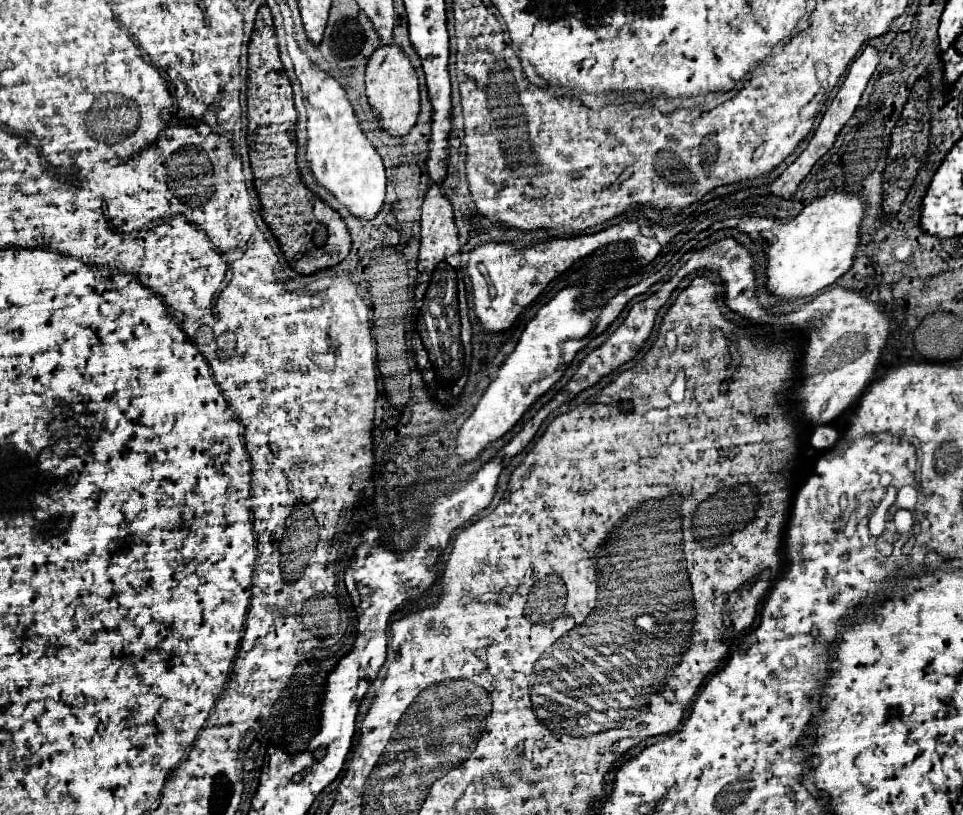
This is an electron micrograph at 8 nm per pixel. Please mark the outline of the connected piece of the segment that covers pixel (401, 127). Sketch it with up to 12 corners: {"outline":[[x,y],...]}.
{"outline":[[377,48],[365,70],[369,106],[391,138],[419,116],[405,52]]}

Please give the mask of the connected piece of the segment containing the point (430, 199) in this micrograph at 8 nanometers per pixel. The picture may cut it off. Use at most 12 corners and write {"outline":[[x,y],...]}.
{"outline":[[429,186],[421,216],[419,274],[439,262],[459,270],[453,208]]}

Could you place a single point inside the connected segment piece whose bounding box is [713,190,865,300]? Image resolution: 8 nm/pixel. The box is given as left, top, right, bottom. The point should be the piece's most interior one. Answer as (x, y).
(804, 256)

